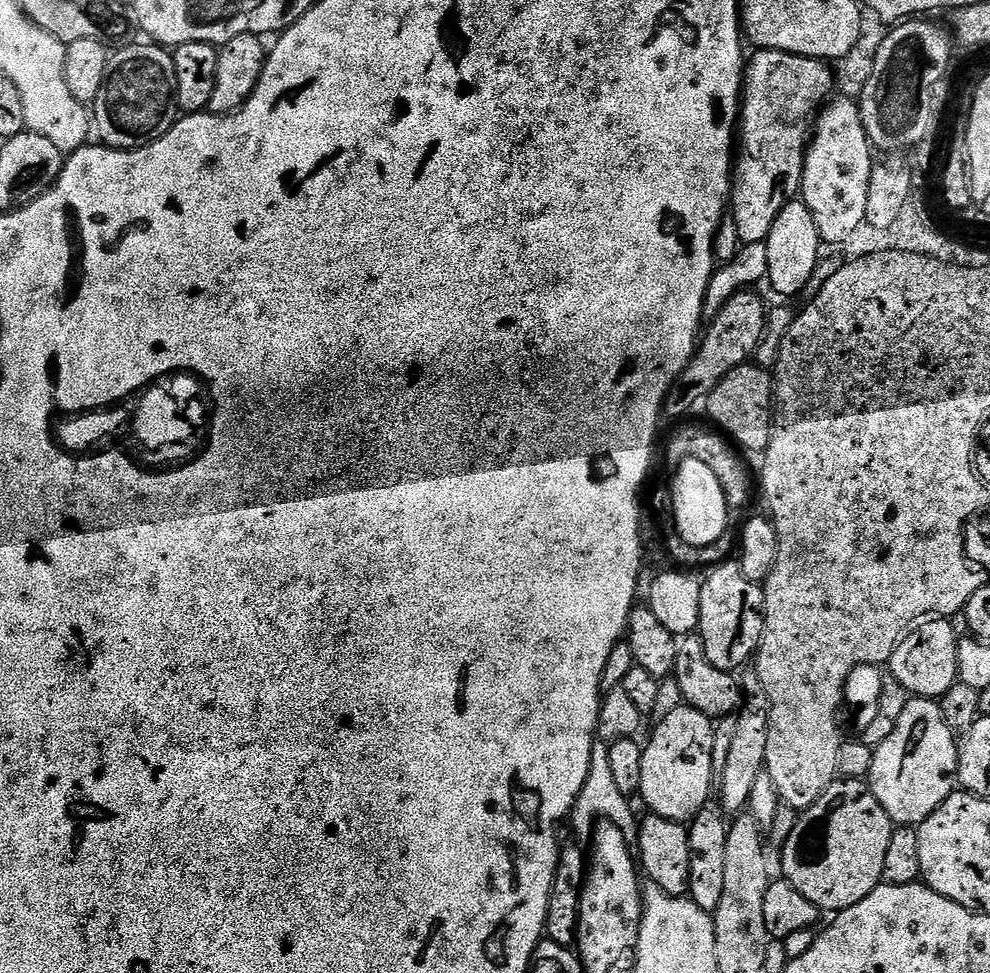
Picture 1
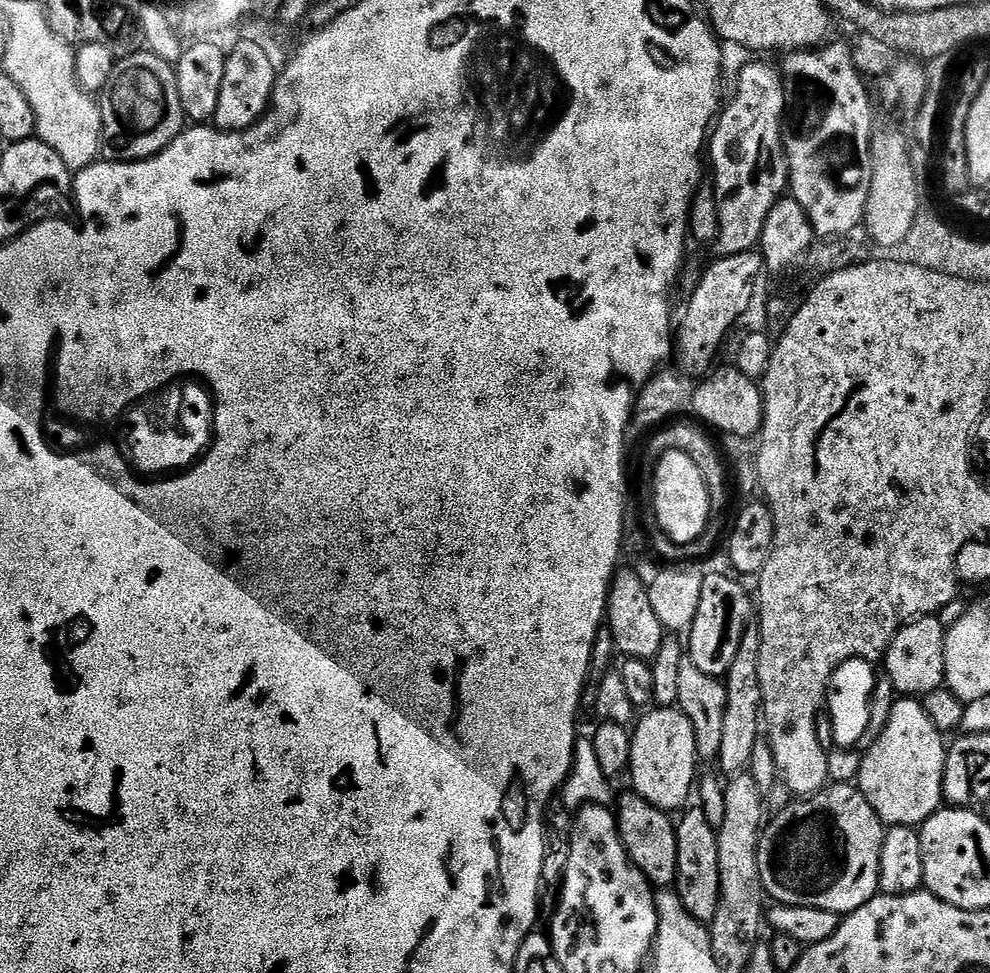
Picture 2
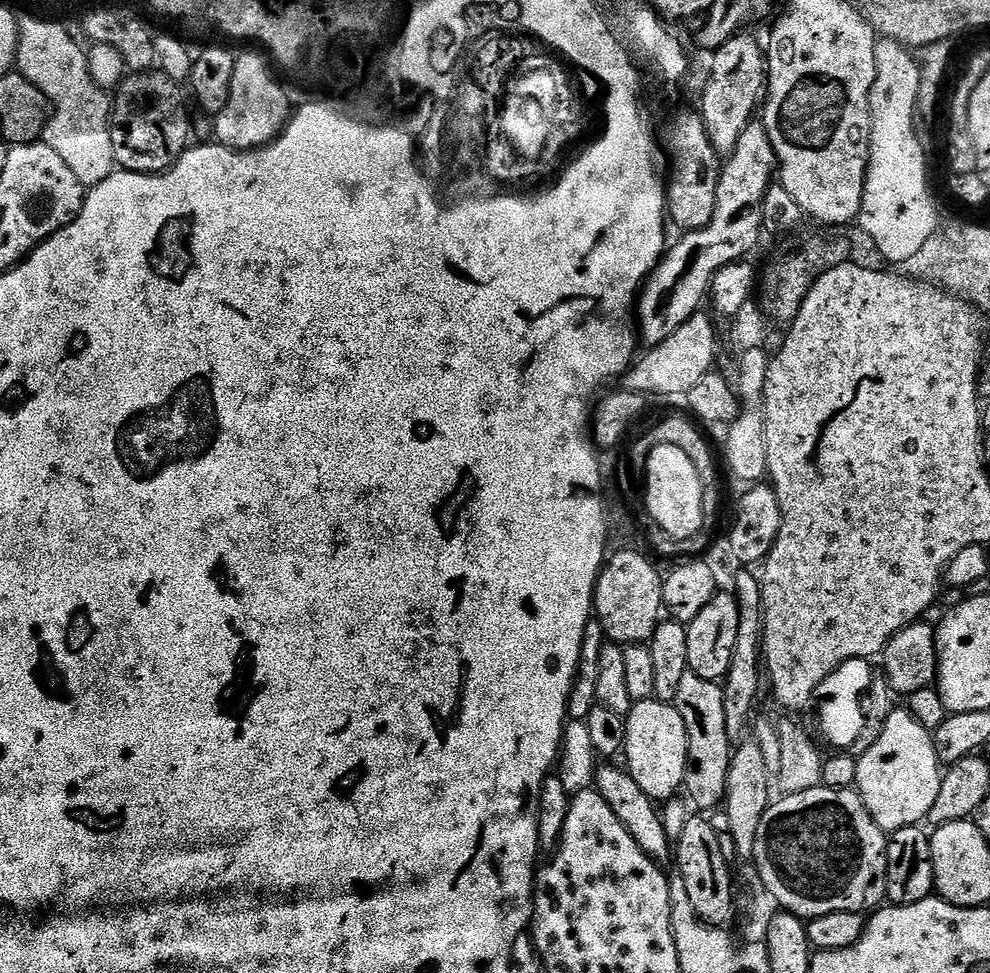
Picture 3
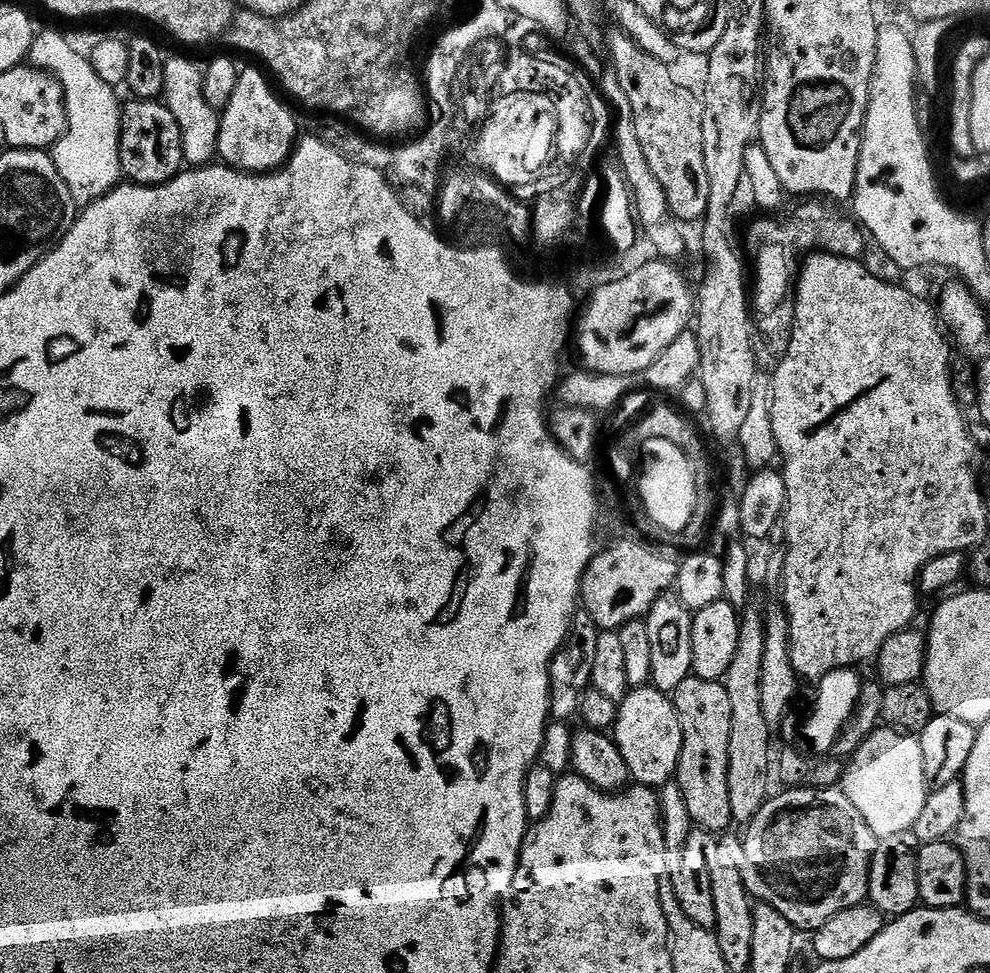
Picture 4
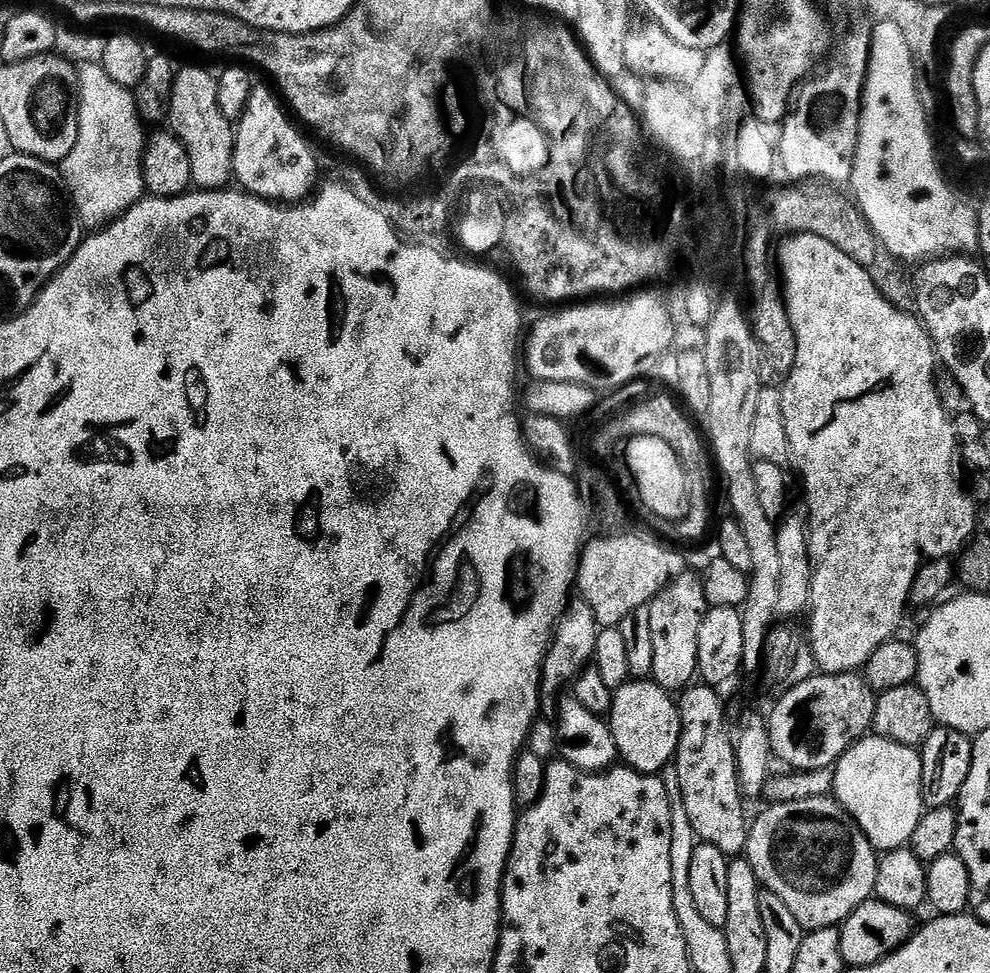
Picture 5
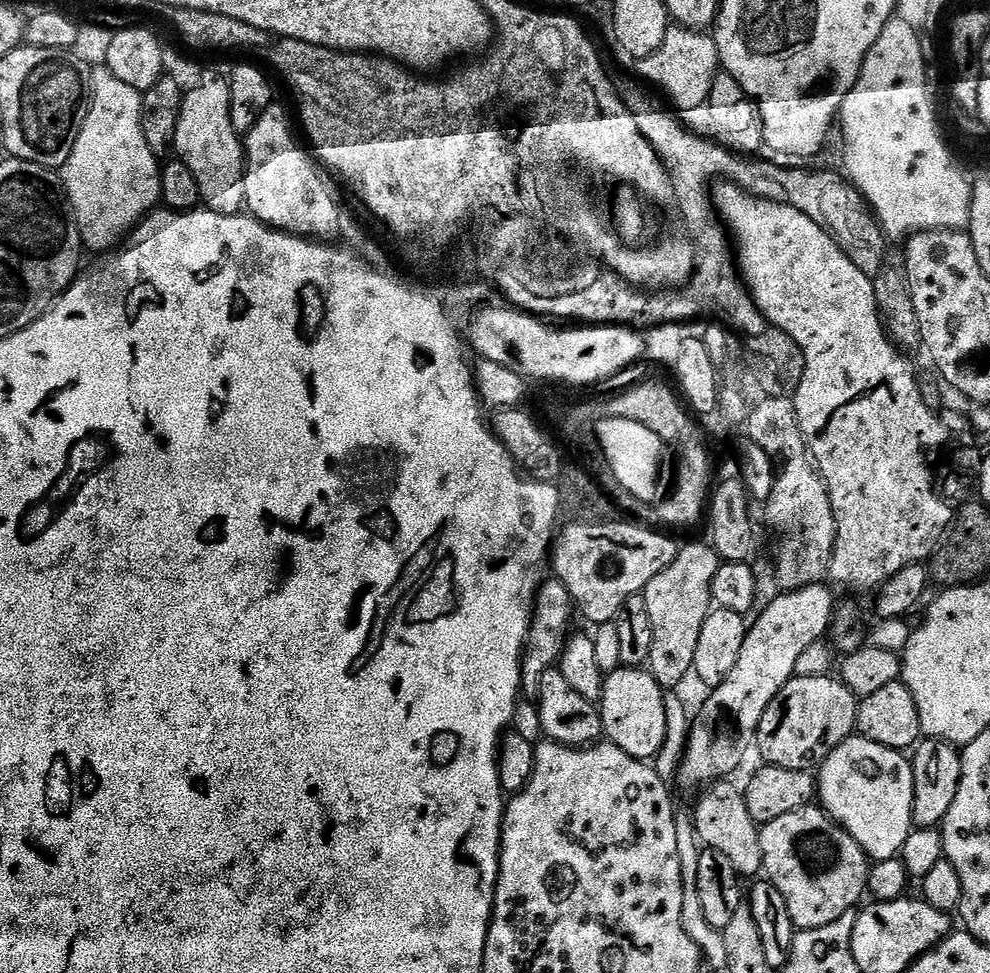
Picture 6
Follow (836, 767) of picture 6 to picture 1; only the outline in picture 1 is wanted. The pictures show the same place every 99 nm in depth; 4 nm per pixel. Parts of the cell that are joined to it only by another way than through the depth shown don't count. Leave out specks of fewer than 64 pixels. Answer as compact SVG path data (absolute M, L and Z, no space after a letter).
M928 698L909 699L894 730L890 730L890 738L883 740L873 751L872 769L866 777L866 783L872 789L874 798L878 798L882 810L886 810L893 825L919 826L946 797L952 795L957 751L957 737L944 725L944 721L940 718L939 707Z

